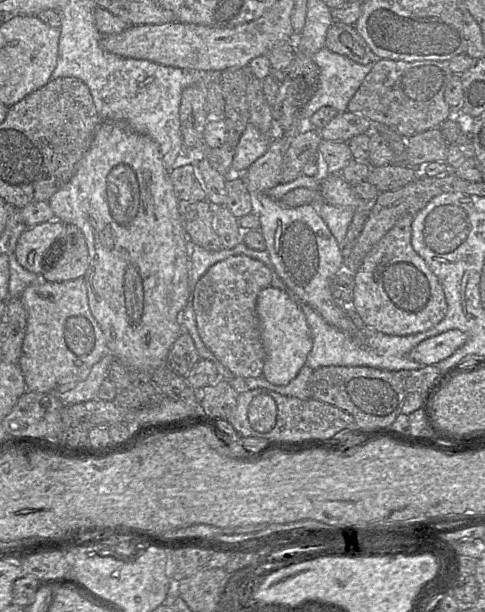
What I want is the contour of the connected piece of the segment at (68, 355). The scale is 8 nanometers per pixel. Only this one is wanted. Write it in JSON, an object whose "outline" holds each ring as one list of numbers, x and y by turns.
{"outline":[[41,277,30,284,19,296,27,313,27,326,18,366,23,374,26,390,37,393,55,392,61,386,75,387,84,381,92,367,108,352,105,336,93,317,83,277,48,282]]}

